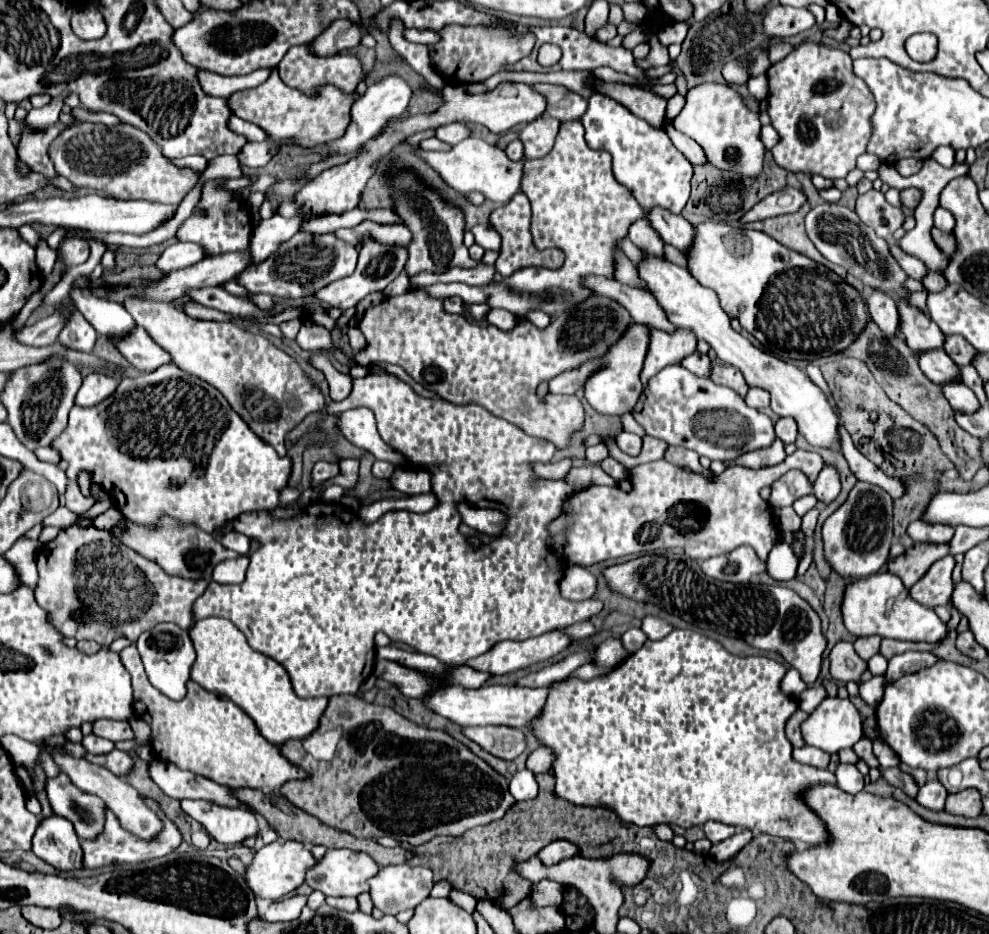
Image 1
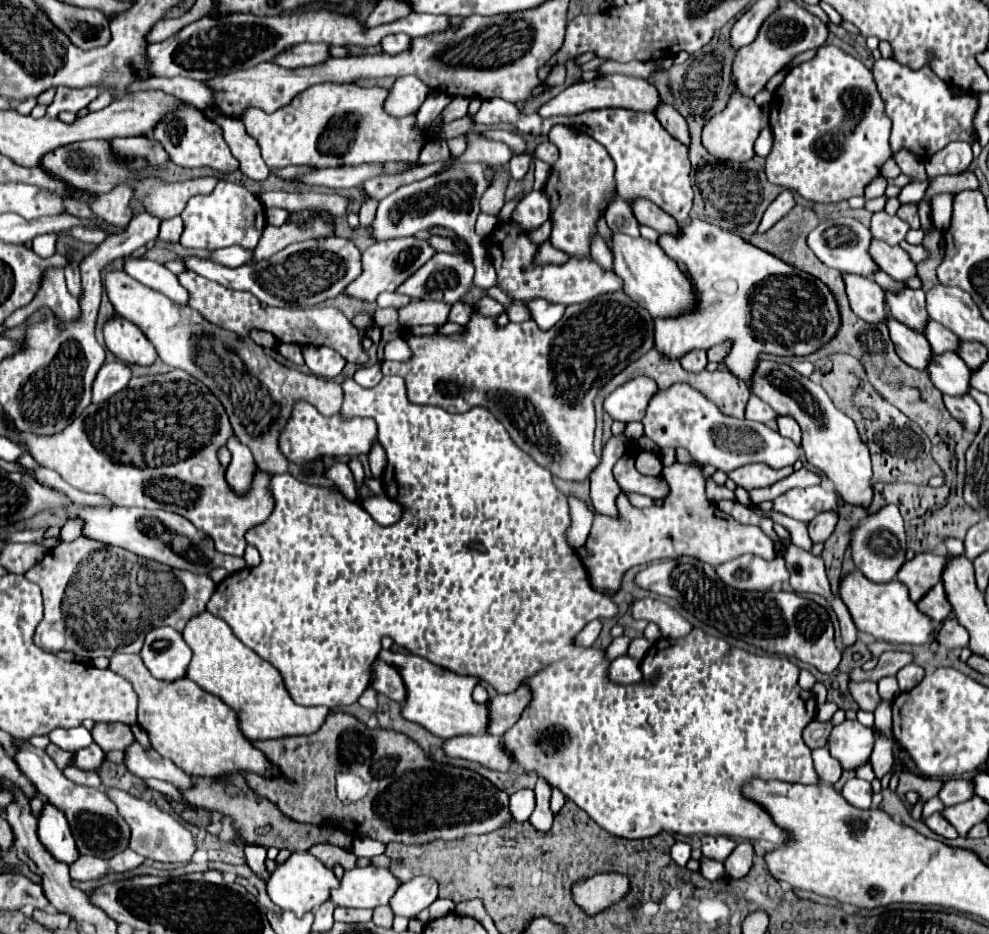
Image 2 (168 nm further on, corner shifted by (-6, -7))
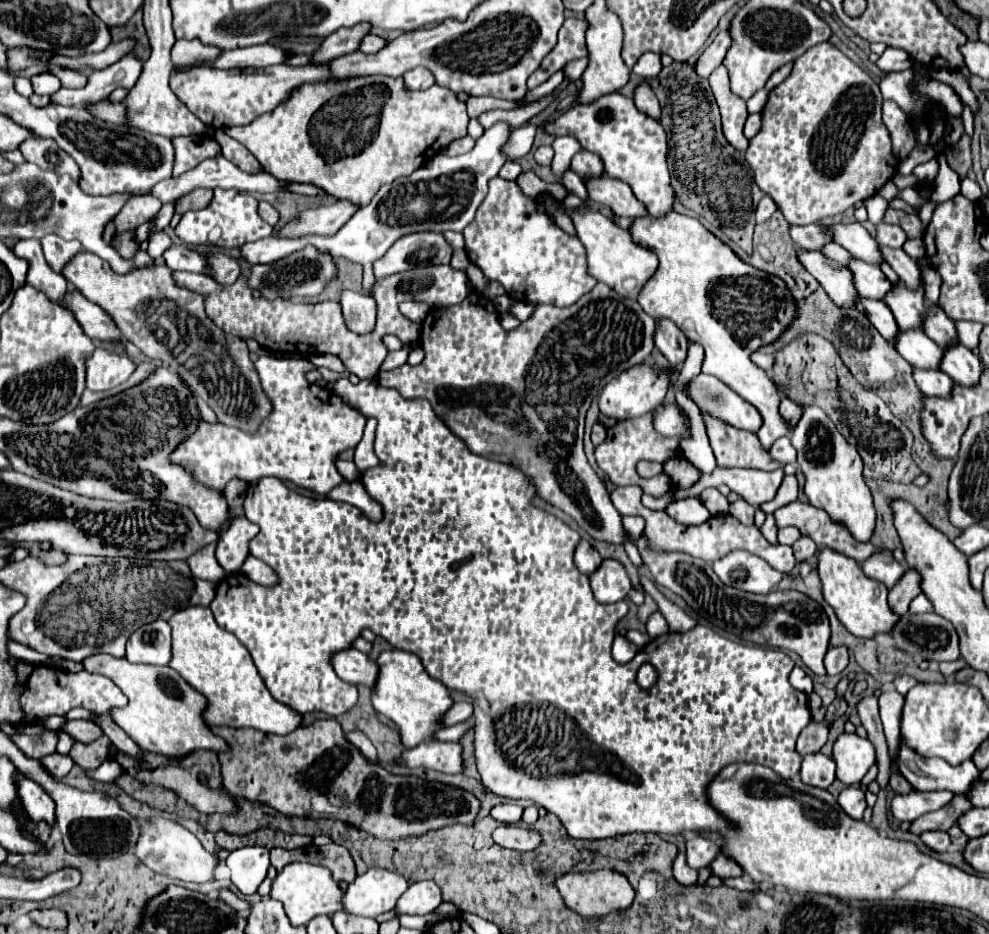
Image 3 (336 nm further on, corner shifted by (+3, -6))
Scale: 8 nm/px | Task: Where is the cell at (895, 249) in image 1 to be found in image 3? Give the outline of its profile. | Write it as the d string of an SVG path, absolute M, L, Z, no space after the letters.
M851 222L851 224L829 224L829 234L833 238L833 242L841 244L851 256L867 260L867 262L883 262L881 252L879 252L879 244L875 242L875 238L869 236L869 232L859 224L859 222Z

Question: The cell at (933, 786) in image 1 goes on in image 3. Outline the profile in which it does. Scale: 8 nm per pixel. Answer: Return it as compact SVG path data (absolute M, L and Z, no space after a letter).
M925 832L925 834L921 834L921 840L933 852L945 852L951 844L947 832Z

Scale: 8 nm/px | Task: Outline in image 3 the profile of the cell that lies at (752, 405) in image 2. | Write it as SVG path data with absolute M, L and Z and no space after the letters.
M695 376L689 382L687 392L703 414L709 414L733 428L747 432L757 432L761 428L759 410L715 376Z

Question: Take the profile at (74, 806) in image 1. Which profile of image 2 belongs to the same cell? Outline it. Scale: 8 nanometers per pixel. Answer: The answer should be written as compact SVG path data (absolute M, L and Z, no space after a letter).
M18 741L18 745L20 745L20 751L14 759L20 771L28 775L28 779L36 785L38 793L46 795L48 801L54 803L54 807L58 807L66 815L72 835L76 839L76 847L82 855L112 857L128 847L128 839L130 839L128 827L124 819L118 815L114 803L100 789L76 785L70 779L66 779L62 771L56 767L56 763L46 755L46 751L32 747L28 741Z

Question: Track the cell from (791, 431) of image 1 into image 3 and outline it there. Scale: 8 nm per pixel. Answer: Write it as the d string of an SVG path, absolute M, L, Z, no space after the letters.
M783 398L783 402L781 402L781 416L793 426L793 424L797 424L799 422L799 418L801 418L801 414L803 414L803 408L801 406L797 406L793 400L789 400L789 398Z

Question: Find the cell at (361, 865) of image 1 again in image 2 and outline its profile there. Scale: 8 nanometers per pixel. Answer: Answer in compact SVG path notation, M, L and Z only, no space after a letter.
M372 865L354 867L344 871L340 887L330 891L330 899L340 907L374 909L378 905L388 905L398 883L400 881L390 873L390 869Z

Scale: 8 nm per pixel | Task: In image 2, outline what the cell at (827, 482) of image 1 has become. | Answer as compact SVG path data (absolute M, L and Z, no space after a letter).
M822 511L820 515L816 515L810 523L808 523L808 531L810 531L810 539L816 541L826 541L830 537L830 533L836 527L836 513L834 511Z

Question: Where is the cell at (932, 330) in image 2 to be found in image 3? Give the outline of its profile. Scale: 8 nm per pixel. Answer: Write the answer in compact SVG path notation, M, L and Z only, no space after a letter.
M897 282L885 294L883 302L893 312L899 330L909 330L909 326L921 326L921 316L925 314L925 300L921 286L911 290L905 284Z

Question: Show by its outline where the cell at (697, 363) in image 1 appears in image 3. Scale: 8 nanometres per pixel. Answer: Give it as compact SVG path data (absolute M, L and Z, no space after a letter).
M661 318L661 322L657 322L653 342L655 342L655 348L673 366L681 366L685 362L689 340L685 338L685 334L669 318Z

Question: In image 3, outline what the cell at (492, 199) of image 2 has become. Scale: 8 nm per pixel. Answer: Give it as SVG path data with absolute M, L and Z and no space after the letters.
M527 124L527 126L515 128L513 134L511 134L511 140L509 140L509 146L505 146L505 152L509 154L509 160L525 156L531 150L535 134L537 134L537 126L535 124Z

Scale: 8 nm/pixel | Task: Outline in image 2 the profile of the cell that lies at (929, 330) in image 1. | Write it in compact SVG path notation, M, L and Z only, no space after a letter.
M904 289L902 293L886 293L886 301L890 307L890 315L904 323L908 329L916 333L924 333L926 323L930 321L926 313L926 295L922 289Z

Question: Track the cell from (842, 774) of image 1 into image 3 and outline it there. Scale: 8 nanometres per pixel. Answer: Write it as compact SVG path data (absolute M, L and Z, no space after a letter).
M849 786L839 794L839 806L845 810L847 816L855 820L863 820L863 812L867 808L865 804L865 792L861 788Z

